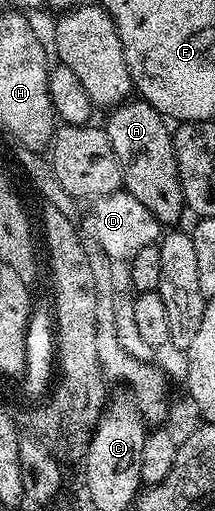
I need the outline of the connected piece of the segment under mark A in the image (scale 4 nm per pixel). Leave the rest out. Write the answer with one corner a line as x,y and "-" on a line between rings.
140,97
130,98
108,112
109,120
103,130
115,149
115,157
121,166
121,182
124,190
147,205
162,225
177,225
187,208
183,197
183,185
179,177
177,154
173,148
173,131
164,115

